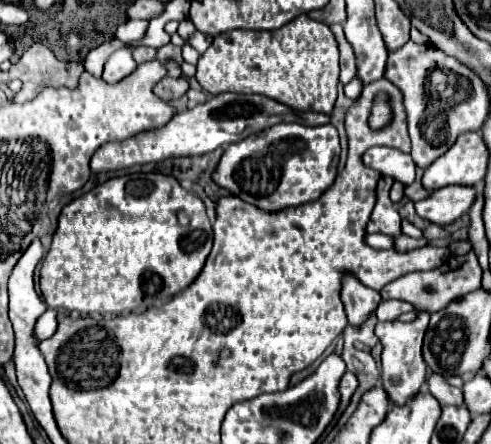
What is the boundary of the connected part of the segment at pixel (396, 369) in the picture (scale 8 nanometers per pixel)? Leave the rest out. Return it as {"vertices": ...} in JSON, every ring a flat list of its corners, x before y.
{"vertices":[[419,313,419,317,411,323,403,323,403,321,389,321,377,323,375,327,375,335,379,337,381,345,383,345,383,369,381,369,381,385,387,393,387,397,391,399,393,405,407,405,423,387,425,383,425,371,427,365,421,357,421,343,423,343,423,335,429,323,429,313]]}

